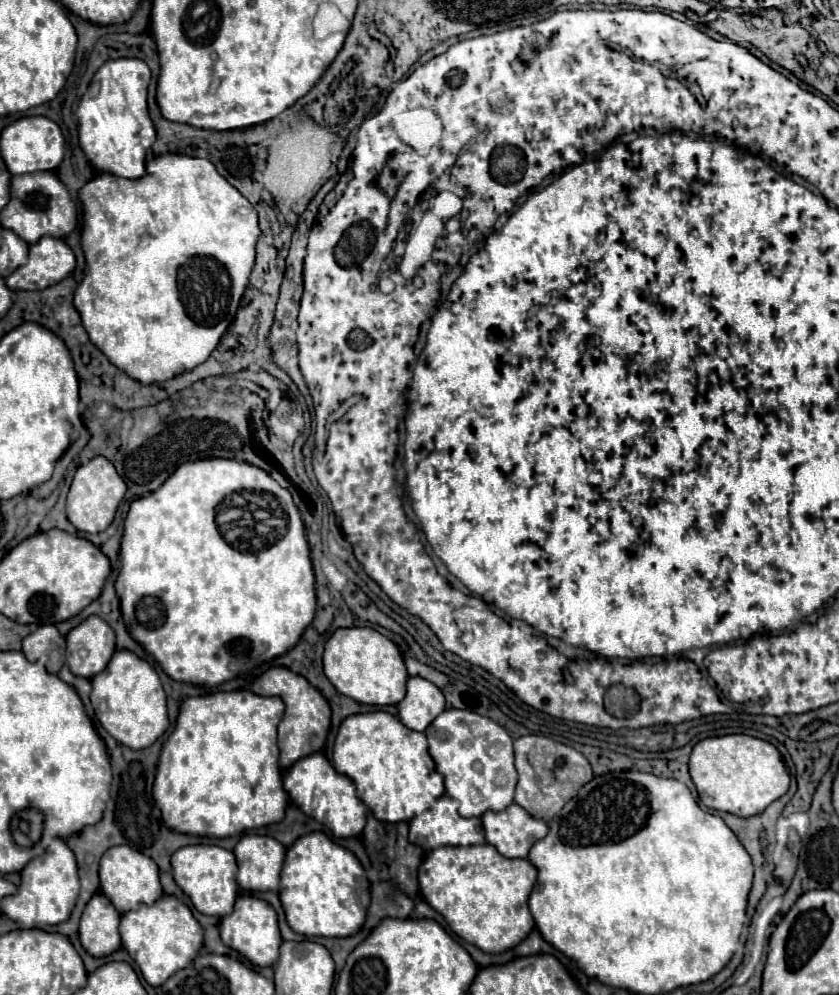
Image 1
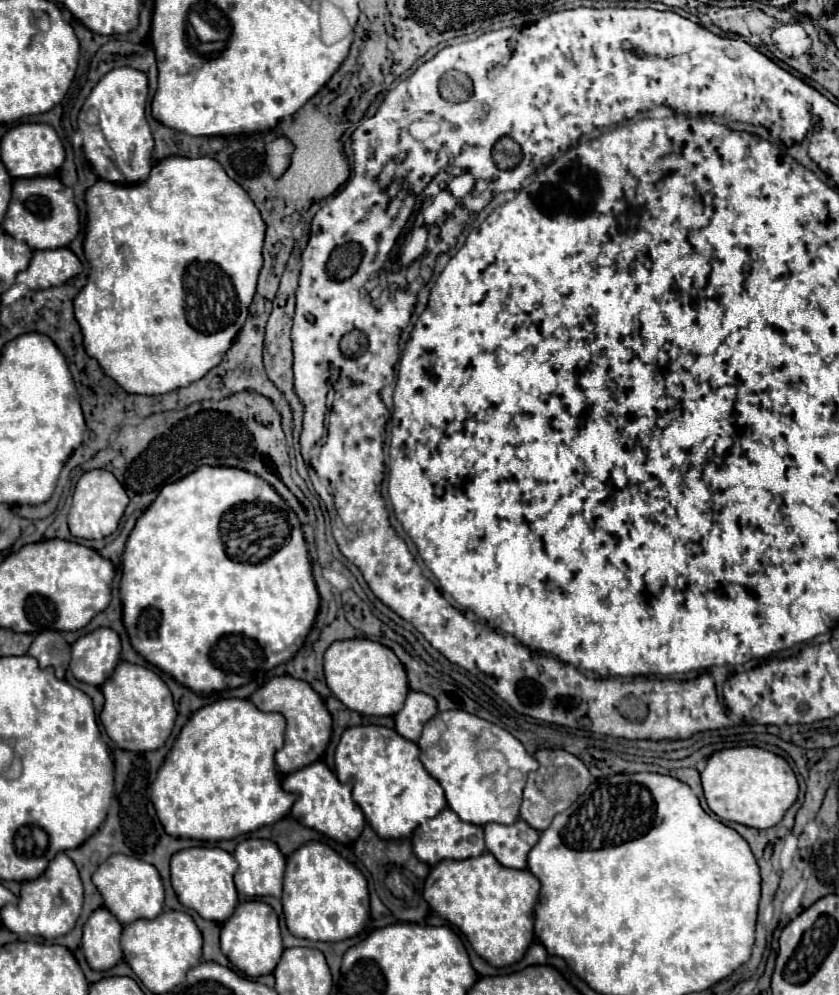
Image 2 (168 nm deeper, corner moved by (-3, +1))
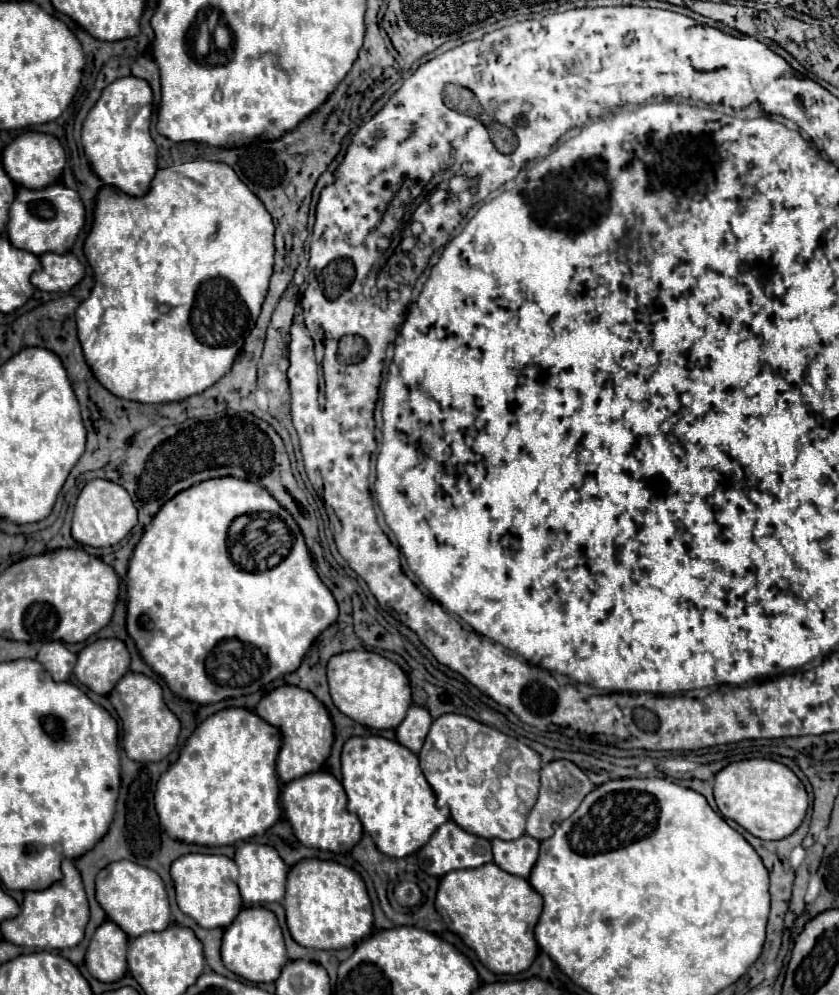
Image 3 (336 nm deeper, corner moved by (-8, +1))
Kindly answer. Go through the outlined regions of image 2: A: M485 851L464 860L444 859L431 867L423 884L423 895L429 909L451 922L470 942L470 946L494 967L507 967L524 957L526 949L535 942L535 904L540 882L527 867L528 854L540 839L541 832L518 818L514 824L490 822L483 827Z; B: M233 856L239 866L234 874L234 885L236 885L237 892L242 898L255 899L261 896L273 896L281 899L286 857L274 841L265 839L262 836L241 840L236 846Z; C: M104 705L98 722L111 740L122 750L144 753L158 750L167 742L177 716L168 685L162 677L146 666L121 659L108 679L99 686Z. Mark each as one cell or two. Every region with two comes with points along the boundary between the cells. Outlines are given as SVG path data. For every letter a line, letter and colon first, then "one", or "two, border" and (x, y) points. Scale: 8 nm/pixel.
A: two, border (485, 851), (489, 851), (502, 864), (508, 867), (526, 867)
B: one
C: one

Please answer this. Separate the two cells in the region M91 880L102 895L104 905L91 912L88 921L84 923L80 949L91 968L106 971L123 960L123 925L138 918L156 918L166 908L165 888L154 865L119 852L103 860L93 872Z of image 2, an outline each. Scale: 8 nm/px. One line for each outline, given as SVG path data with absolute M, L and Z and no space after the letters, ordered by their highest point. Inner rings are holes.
M119 852L111 854L98 865L91 880L102 895L105 908L109 908L123 925L130 924L138 918L156 918L166 908L165 888L158 869L135 856Z
M104 905L90 913L88 921L84 923L80 949L91 968L96 971L106 971L123 960L122 930L121 921L118 921L117 916L114 916L114 913L110 912L110 909L105 908Z

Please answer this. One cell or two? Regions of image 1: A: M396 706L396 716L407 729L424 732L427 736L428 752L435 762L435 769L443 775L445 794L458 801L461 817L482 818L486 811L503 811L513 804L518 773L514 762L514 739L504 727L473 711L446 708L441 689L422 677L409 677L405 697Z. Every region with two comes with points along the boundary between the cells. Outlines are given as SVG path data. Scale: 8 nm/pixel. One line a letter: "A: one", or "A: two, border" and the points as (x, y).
A: two, border (446, 708), (434, 719), (424, 731)

